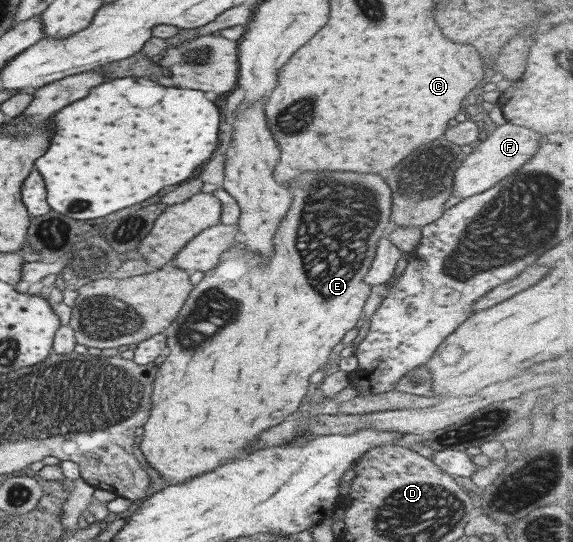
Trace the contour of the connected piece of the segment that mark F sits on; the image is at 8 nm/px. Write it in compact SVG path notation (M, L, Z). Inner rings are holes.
M508 122L490 132L486 139L472 148L472 151L465 155L464 161L454 169L451 195L467 198L486 191L504 177L508 177L538 151L538 139L542 136L536 130Z

